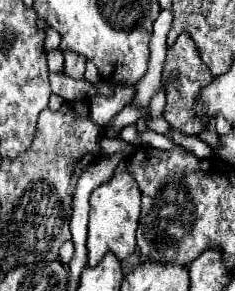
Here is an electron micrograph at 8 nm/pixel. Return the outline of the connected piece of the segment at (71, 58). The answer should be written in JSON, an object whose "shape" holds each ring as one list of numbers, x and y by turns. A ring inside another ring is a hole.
{"shape":[[65,51,63,57,65,57,65,75,69,75,73,79,83,79,87,59,75,51]]}

